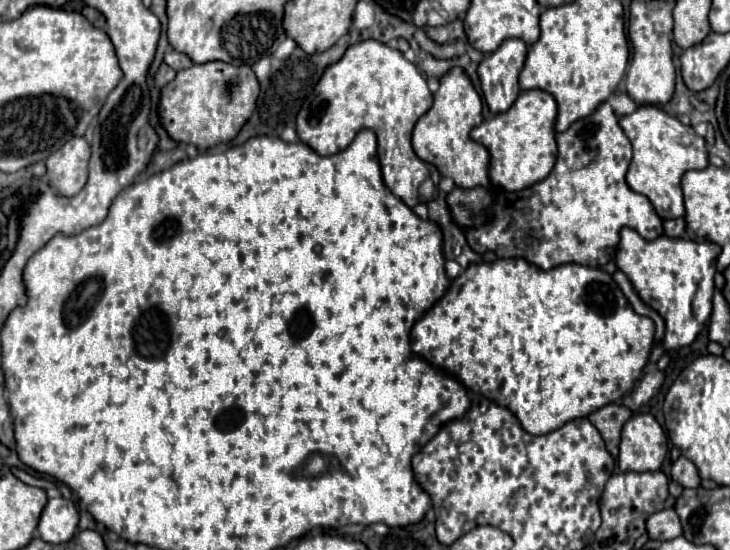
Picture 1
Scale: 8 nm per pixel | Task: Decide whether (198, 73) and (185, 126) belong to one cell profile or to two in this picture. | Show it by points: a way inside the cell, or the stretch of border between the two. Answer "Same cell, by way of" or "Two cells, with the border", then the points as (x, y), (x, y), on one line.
Same cell, by way of (188, 126)

